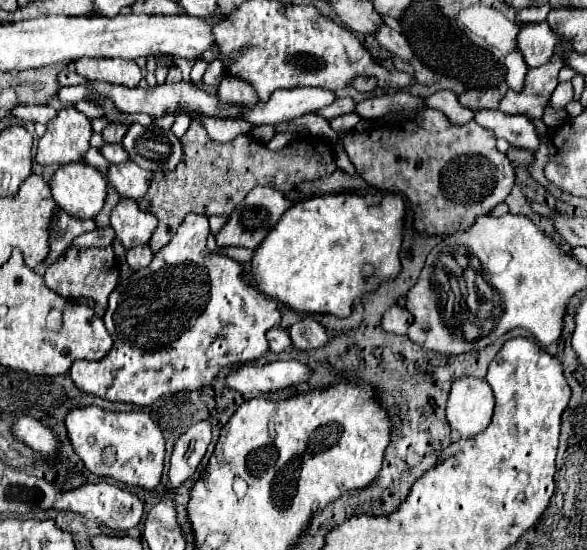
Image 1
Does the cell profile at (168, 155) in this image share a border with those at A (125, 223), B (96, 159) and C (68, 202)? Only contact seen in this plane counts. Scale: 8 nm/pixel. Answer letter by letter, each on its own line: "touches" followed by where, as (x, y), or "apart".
A: apart
B: apart
C: apart

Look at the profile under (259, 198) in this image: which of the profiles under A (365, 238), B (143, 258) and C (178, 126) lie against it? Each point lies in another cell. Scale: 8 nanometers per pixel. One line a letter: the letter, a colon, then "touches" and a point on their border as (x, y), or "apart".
A: touches (273, 227)
B: apart
C: apart

